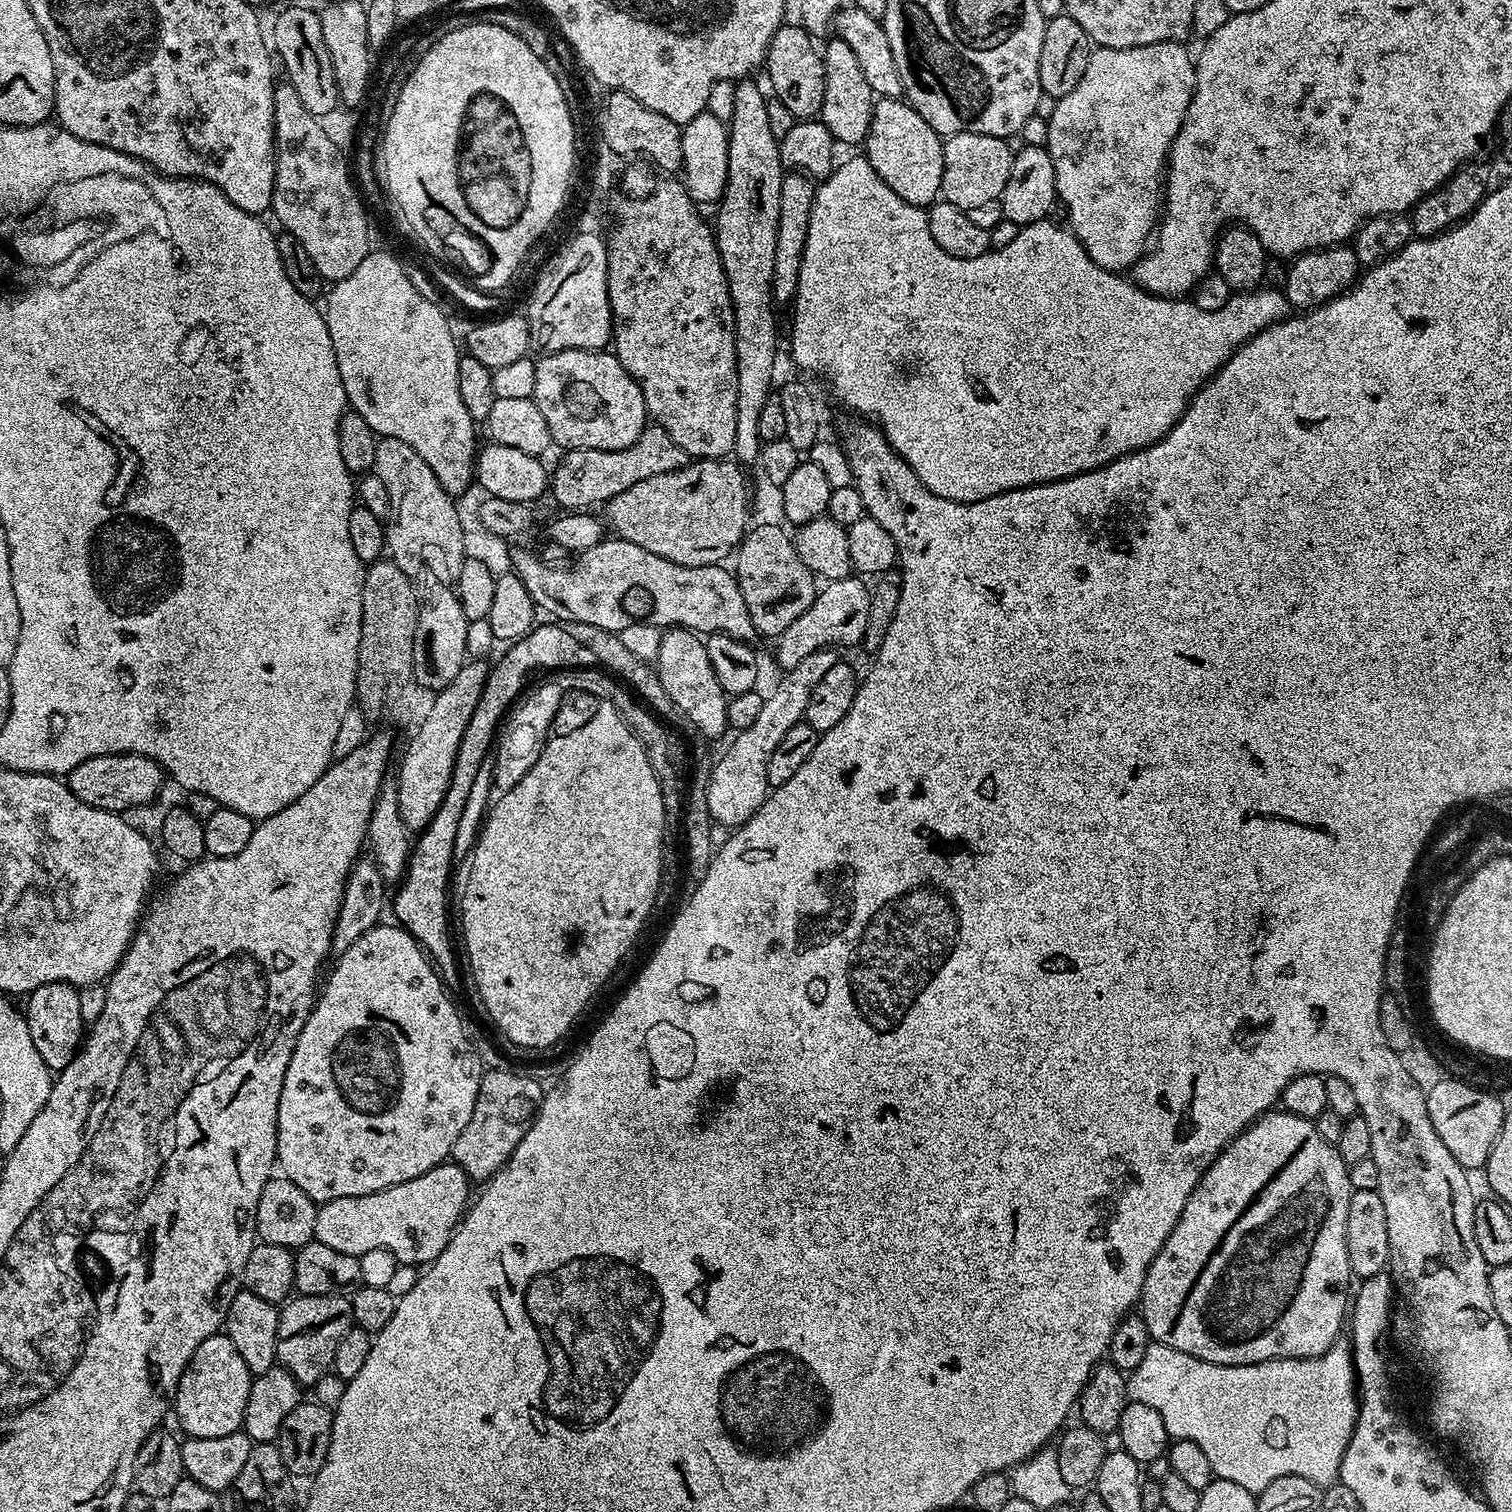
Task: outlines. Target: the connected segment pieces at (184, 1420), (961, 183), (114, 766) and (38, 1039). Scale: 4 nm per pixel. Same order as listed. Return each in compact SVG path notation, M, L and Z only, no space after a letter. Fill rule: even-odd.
M226 1334L206 1338L190 1358L174 1393L174 1416L185 1437L222 1438L241 1431L244 1411L250 1398L252 1371L242 1362L242 1354L234 1350L234 1342Z
M959 132L947 137L944 145L944 169L942 170L942 182L940 183L940 196L947 203L965 210L972 208L984 208L987 204L995 205L1000 199L1002 190L1006 186L1006 178L1010 178L1010 166L1014 148L1005 137L991 136L990 134L974 134L973 132Z
M133 752L86 758L86 762L74 766L74 770L66 777L68 789L74 798L86 802L86 806L121 814L127 813L127 808L140 808L150 803L159 794L164 780L166 773L157 760Z
M46 982L46 986L38 986L33 992L27 993L28 1005L22 1008L26 1025L30 1028L31 1041L34 1042L39 1057L56 1074L70 1066L86 1036L86 1025L78 1003L79 997L79 991L73 985Z

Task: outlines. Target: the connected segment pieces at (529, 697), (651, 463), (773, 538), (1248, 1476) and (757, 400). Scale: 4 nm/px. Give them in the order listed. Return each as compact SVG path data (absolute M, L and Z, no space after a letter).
M556 676L552 680L544 680L540 684L529 687L528 693L525 693L517 702L514 704L509 711L508 715L505 717L503 724L501 725L499 734L494 744L493 753L493 787L500 792L508 792L513 789L514 786L522 780L523 775L526 774L527 770L530 770L531 766L538 760L538 755L544 749L552 727L553 718L561 704L561 698L565 696L566 686L564 686L563 680Z
M655 426L645 427L643 434L630 446L622 450L590 450L589 448L570 448L550 472L550 496L561 504L564 510L592 510L595 504L605 502L621 494L630 486L645 481L654 475L678 471L689 463L689 456L666 434L666 430Z
M760 524L749 527L743 540L734 552L736 568L734 575L742 590L742 598L746 598L746 610L750 610L750 622L753 633L775 638L798 618L798 614L806 614L814 602L818 591L817 577L798 558L798 550L793 537L788 536L776 524Z
M1337 1342L1326 1354L1309 1360L1267 1360L1261 1364L1222 1366L1182 1354L1171 1344L1148 1345L1142 1362L1128 1378L1128 1398L1142 1402L1162 1414L1172 1440L1193 1440L1206 1454L1210 1470L1217 1480L1238 1482L1242 1490L1258 1494L1274 1478L1297 1476L1327 1486L1339 1477L1342 1454L1356 1425L1358 1385L1352 1350L1347 1343Z
M745 78L735 85L732 92L732 121L729 119L726 124L728 133L728 181L724 183L724 195L719 201L720 213L714 220L714 235L716 238L716 249L720 251L720 261L724 267L724 273L728 279L728 289L732 299L732 313L734 314L734 326L736 327L736 421L734 422L734 446L731 455L735 457L741 465L755 465L760 459L760 445L762 443L758 434L758 417L762 415L762 406L766 406L769 396L773 395L772 379L776 376L776 311L777 305L772 298L772 279L774 278L774 246L778 242L778 198L782 194L782 182L786 175L786 169L782 166L780 157L780 142L774 138L770 130L770 117L766 114L766 92L755 84L755 79Z

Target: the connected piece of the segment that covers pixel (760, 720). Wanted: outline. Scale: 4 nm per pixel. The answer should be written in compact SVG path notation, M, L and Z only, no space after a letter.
M823 648L814 654L809 654L806 658L802 658L802 662L798 662L798 666L787 669L783 673L784 677L773 686L772 693L767 693L764 696L762 711L754 717L753 724L749 728L739 729L733 735L736 737L729 742L728 749L721 754L720 761L717 759L713 763L706 802L712 819L717 825L725 824L728 830L735 830L741 824L745 824L764 805L764 801L770 795L770 785L766 778L766 766L770 763L770 754L774 754L774 750L778 747L778 742L782 742L786 730L790 730L790 726L803 721L806 705L810 703L810 690L814 690L814 686L818 686L818 681L830 671L830 666L834 666L838 662L838 656L835 656L834 653L835 651L832 648Z

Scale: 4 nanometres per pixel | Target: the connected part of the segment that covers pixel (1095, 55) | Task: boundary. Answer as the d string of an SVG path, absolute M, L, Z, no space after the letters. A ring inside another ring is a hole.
M1167 40L1166 42L1154 42L1150 46L1134 46L1133 48L1093 47L1090 58L1086 62L1086 71L1082 73L1078 86L1074 86L1074 90L1070 90L1070 94L1066 94L1056 102L1054 114L1046 121L1046 128L1048 128L1046 147L1054 162L1056 194L1059 203L1061 205L1064 203L1064 208L1068 211L1069 222L1067 221L1067 223L1070 225L1070 231L1082 242L1086 254L1090 254L1090 258L1095 264L1111 272L1127 273L1139 262L1162 215L1162 177L1166 172L1168 151L1172 149L1172 143L1186 118L1186 110L1190 106L1192 95L1196 89L1194 56L1193 53L1188 53L1183 48L1184 46L1179 40Z

